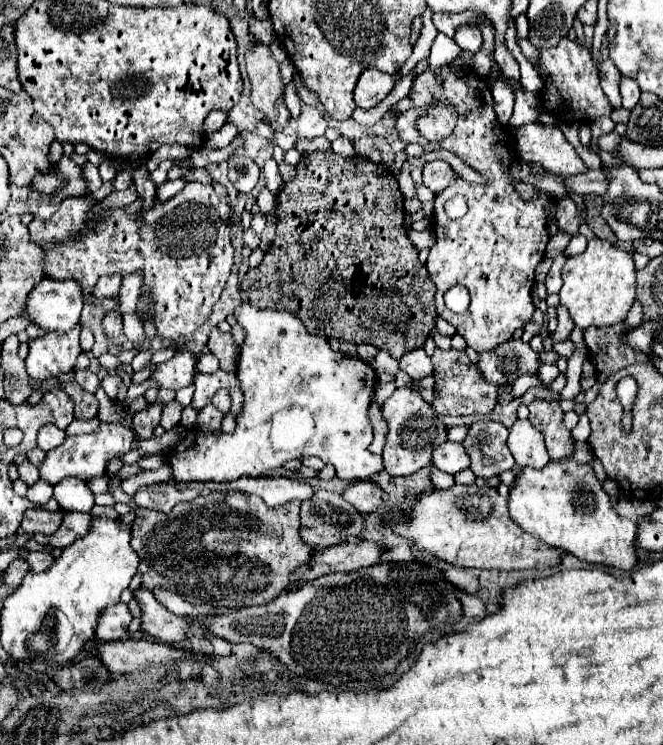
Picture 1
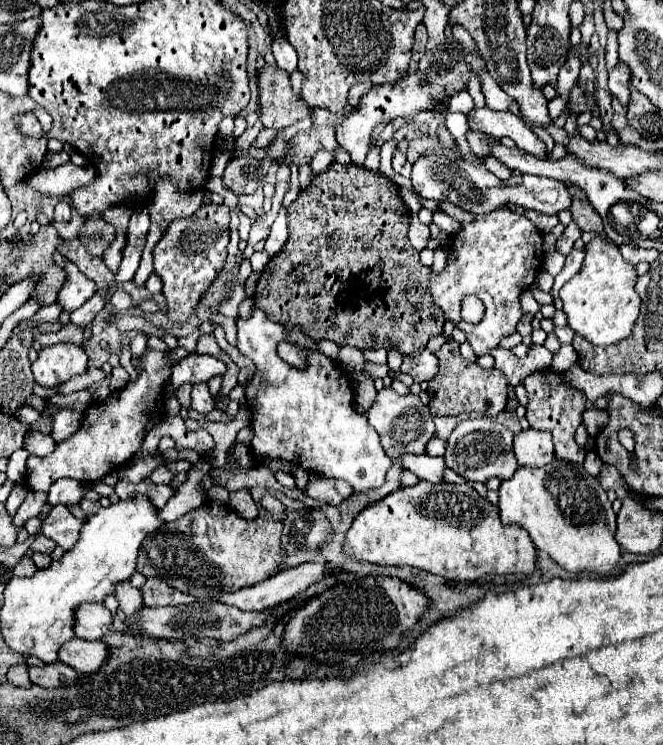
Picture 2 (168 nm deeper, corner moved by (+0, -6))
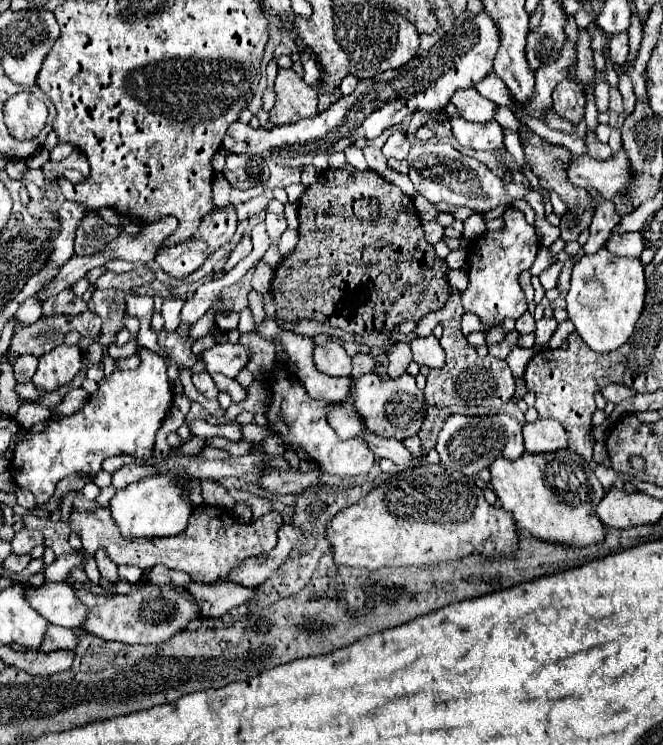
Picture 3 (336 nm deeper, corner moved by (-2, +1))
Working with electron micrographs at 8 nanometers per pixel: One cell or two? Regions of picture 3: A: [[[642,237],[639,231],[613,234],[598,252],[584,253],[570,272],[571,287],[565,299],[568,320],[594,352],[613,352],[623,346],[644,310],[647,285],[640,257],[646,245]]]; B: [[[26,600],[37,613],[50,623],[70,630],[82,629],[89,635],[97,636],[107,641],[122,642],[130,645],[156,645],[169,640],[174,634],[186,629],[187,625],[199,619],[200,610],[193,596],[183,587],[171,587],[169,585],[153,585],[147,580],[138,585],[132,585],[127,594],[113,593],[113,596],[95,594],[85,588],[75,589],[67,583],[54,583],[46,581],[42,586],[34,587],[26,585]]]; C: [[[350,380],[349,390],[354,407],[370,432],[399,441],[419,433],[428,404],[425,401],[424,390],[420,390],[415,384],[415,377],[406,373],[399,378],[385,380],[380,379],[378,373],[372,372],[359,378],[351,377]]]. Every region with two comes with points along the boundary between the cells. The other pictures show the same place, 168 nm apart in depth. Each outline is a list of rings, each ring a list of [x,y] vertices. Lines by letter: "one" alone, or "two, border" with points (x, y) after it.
A: two, border (604, 246), (615, 255), (639, 258)
B: two, border (76, 589), (75, 595), (86, 608), (86, 615), (81, 627)
C: one

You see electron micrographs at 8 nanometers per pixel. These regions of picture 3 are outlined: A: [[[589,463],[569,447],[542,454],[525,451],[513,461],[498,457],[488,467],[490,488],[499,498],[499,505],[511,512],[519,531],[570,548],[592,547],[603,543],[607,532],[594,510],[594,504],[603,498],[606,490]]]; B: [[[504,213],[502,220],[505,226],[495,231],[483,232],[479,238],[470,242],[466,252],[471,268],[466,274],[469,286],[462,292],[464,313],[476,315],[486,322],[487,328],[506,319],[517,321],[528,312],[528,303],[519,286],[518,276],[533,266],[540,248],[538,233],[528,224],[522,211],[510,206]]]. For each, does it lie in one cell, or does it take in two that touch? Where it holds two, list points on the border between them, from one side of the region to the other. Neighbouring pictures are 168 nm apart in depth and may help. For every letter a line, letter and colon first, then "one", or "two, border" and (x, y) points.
A: one
B: one

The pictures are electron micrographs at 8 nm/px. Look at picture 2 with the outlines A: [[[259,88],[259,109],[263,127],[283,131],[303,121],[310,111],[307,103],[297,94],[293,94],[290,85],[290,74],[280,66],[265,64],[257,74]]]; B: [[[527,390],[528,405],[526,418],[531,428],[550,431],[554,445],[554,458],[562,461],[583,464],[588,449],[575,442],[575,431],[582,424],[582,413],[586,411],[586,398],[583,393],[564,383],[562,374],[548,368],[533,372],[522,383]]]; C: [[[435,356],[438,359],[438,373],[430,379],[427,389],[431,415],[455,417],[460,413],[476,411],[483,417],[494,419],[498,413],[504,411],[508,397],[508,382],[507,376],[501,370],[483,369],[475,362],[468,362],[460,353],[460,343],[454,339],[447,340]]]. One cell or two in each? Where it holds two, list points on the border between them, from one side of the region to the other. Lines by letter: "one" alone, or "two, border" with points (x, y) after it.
A: one
B: one
C: one

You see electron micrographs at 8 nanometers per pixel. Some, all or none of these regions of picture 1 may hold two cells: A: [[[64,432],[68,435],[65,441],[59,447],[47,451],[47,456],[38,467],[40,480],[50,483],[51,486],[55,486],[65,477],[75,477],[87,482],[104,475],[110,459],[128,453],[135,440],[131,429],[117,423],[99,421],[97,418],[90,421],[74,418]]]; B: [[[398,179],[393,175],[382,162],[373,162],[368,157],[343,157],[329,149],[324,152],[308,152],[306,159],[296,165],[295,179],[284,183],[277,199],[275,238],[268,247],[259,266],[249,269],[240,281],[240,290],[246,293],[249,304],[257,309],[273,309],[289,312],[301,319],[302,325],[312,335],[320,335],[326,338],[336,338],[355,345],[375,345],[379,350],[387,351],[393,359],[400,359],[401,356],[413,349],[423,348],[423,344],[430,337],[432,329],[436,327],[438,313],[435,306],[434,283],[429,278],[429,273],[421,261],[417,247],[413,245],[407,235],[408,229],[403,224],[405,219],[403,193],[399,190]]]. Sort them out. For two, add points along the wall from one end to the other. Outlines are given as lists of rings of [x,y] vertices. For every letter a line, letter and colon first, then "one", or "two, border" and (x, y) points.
A: two, border (100, 421), (97, 428), (92, 432), (68, 436)
B: one

